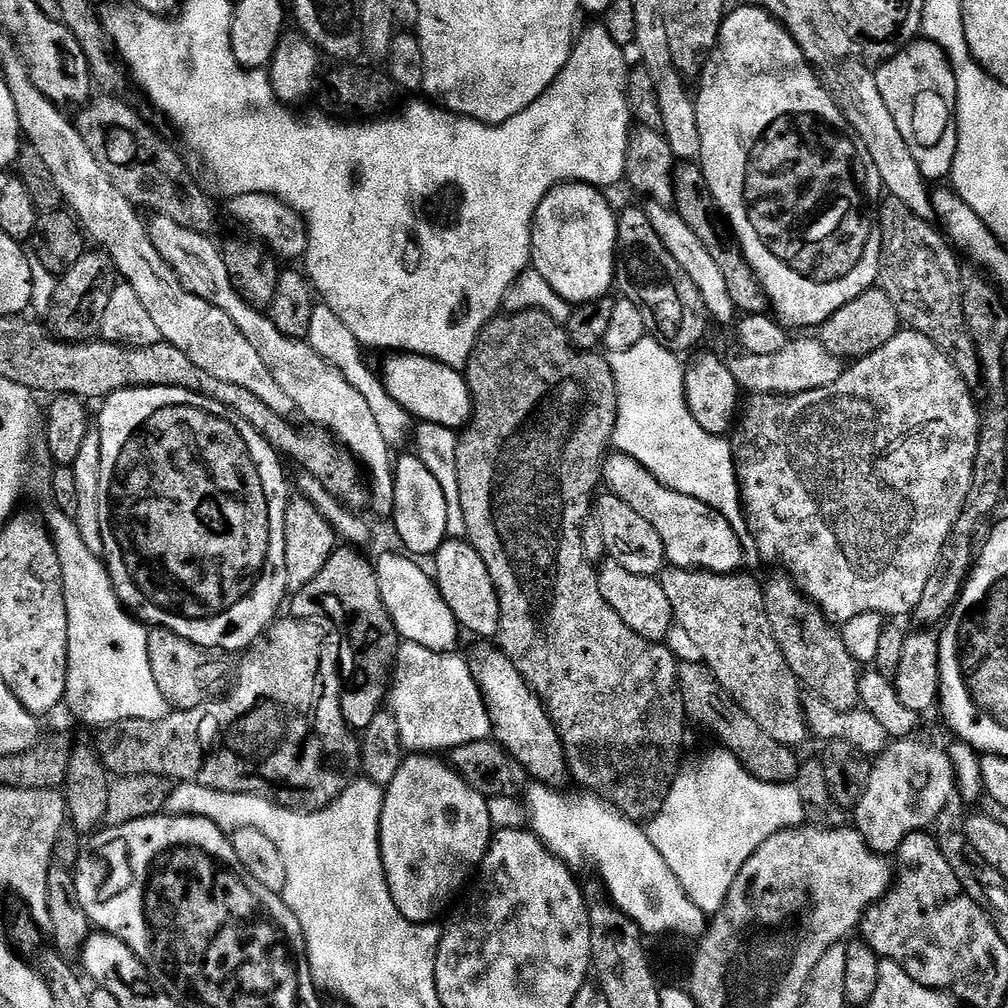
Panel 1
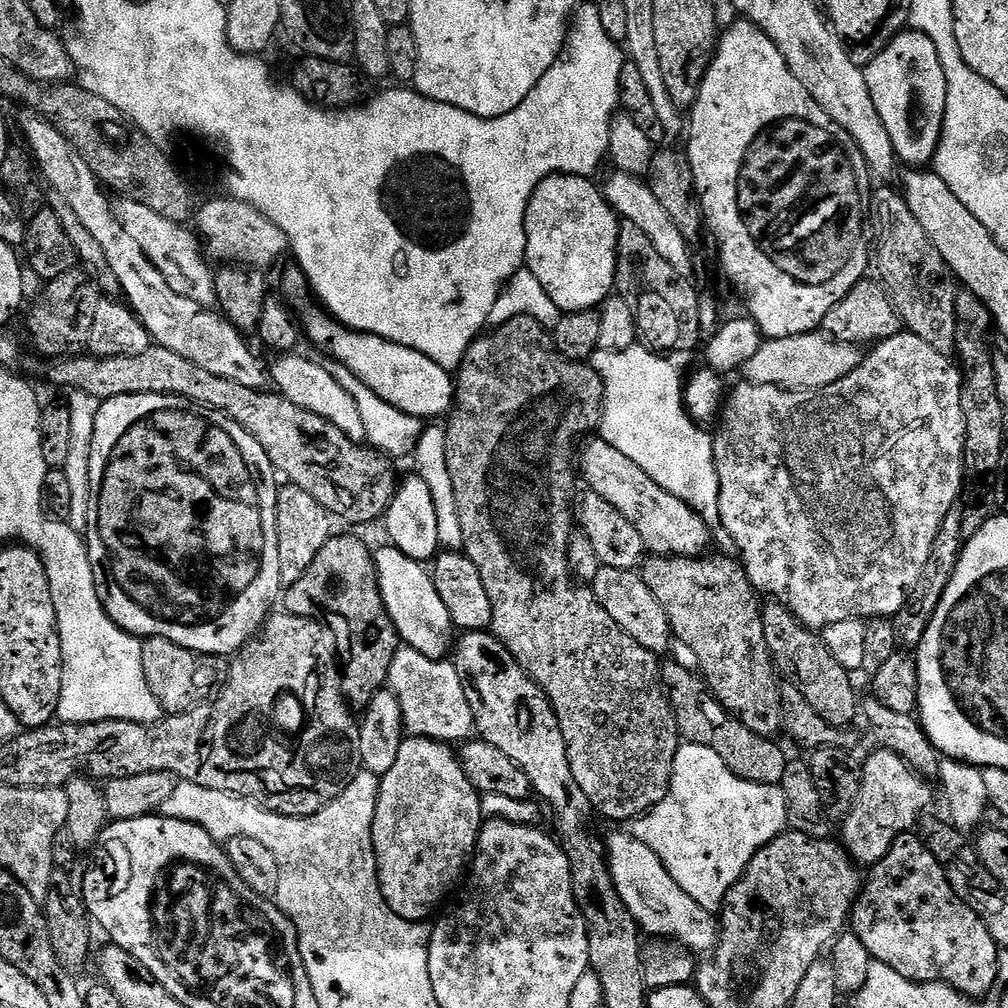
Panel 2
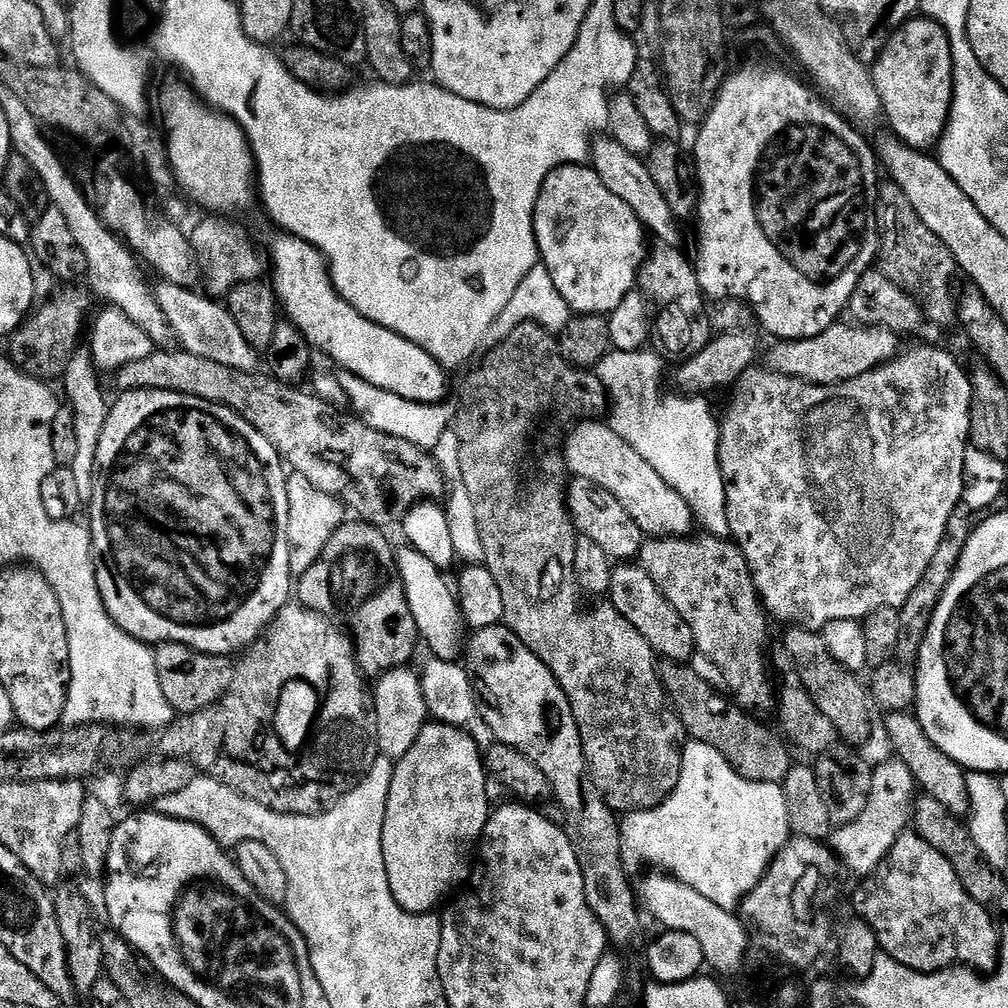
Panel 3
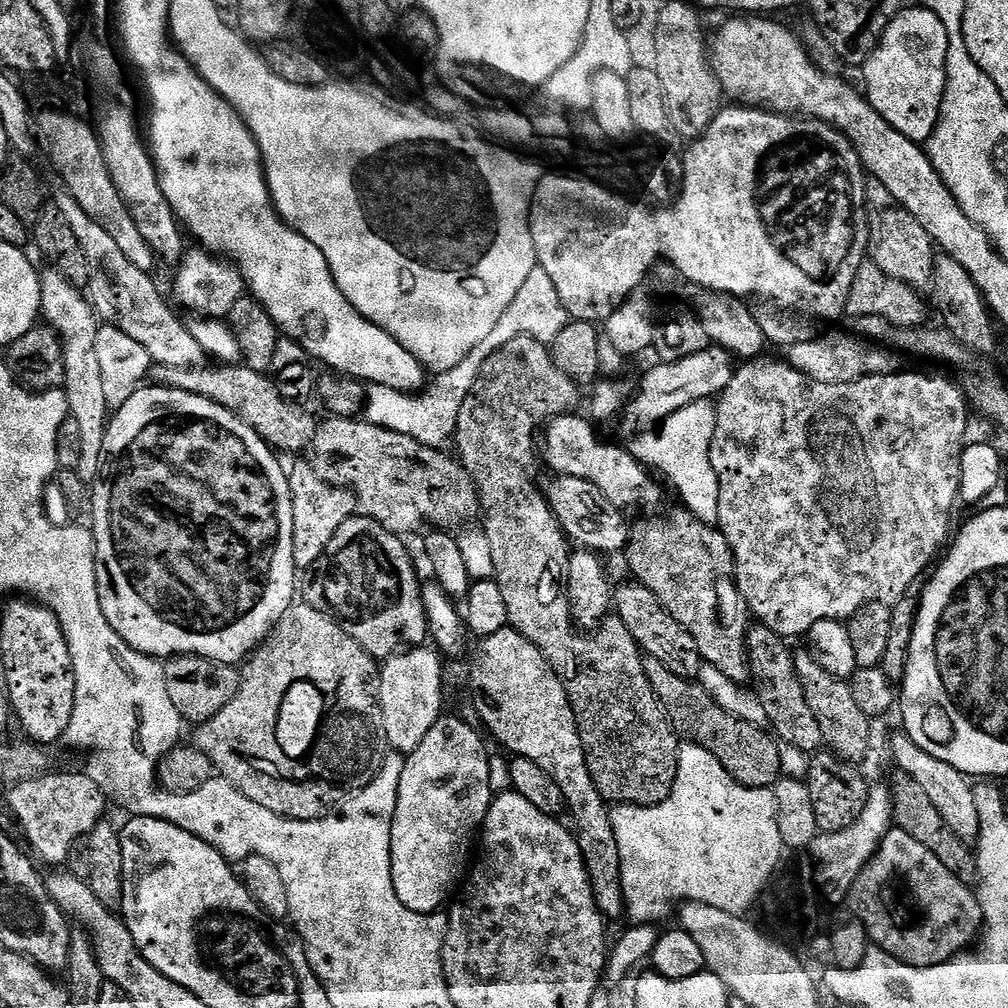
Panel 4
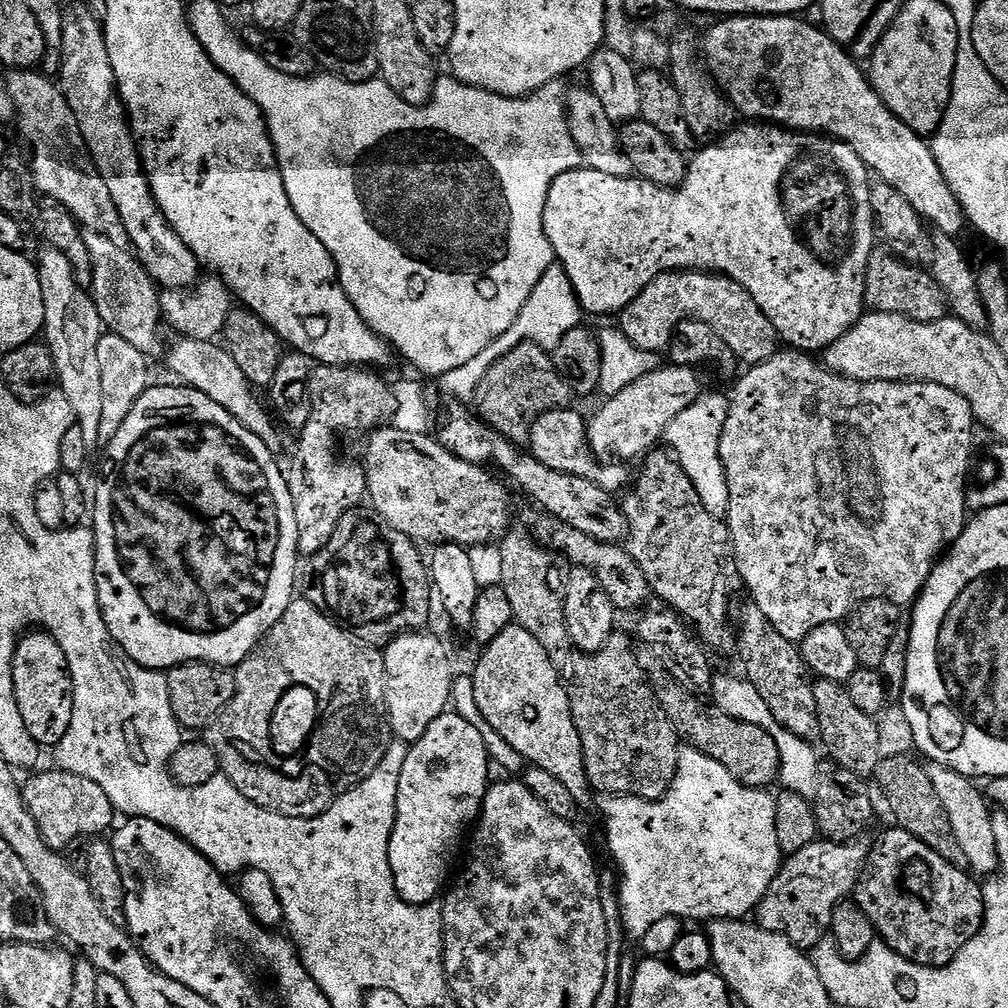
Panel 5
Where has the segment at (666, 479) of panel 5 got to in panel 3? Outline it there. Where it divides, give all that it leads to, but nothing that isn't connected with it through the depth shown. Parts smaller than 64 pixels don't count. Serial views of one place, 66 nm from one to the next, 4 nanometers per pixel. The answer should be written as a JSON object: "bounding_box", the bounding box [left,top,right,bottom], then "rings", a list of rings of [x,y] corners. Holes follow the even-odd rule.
{"bounding_box":[639,534,776,714],"rings":[[[711,534],[693,535],[691,538],[652,538],[640,549],[639,567],[654,578],[658,590],[678,610],[678,614],[690,626],[694,634],[697,653],[705,655],[714,662],[724,676],[724,686],[732,691],[737,705],[745,711],[761,714],[776,704],[774,684],[770,682],[770,673],[766,655],[768,640],[767,611],[756,593],[752,575],[748,569],[742,550],[731,539]]]}

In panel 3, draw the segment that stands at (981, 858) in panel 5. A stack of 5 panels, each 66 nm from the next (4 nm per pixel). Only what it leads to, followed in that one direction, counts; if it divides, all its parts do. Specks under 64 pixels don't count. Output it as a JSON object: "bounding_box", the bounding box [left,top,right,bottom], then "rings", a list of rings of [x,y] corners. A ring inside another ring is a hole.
{"bounding_box":[886,713,970,818],"rings":[[[889,713],[886,717],[886,734],[890,743],[889,747],[895,757],[909,768],[915,783],[927,795],[930,795],[946,806],[957,818],[965,817],[970,810],[968,788],[965,769],[954,763],[952,759],[934,746],[915,715],[911,713]]]}

